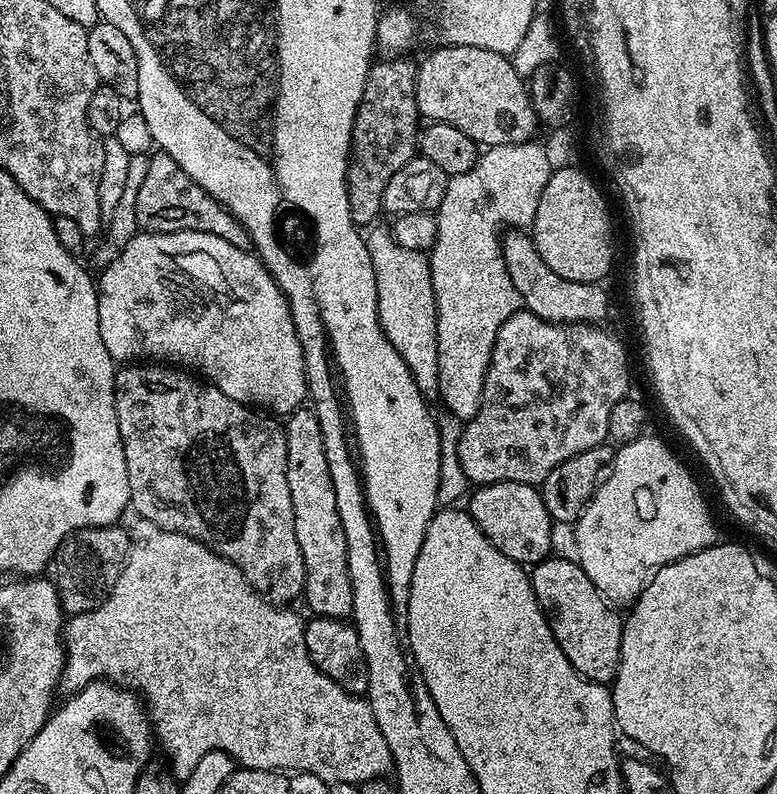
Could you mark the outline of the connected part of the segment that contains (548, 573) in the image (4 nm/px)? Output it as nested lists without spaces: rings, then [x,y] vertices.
[[[549,555],[531,569],[530,579],[536,601],[540,604],[544,617],[548,619],[550,630],[562,646],[562,654],[587,680],[611,685],[620,665],[620,643],[622,642],[622,616],[613,605],[605,600],[601,592],[586,578],[586,570],[575,559]]]

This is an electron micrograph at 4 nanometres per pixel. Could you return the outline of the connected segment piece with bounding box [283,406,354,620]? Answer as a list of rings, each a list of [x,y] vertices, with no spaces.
[[[301,406],[287,417],[288,424],[283,425],[284,437],[286,438],[286,482],[290,486],[290,502],[294,502],[294,538],[298,538],[298,550],[302,550],[302,562],[304,563],[304,590],[302,600],[308,603],[309,613],[317,616],[329,616],[335,620],[342,620],[352,615],[352,603],[354,602],[354,590],[350,582],[350,570],[348,569],[348,547],[346,546],[346,530],[340,525],[338,514],[338,498],[334,494],[334,482],[330,478],[330,462],[326,462],[326,450],[320,423],[315,411],[311,407]]]

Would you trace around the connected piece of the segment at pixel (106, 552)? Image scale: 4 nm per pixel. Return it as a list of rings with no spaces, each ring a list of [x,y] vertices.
[[[107,524],[101,528],[83,528],[60,543],[52,556],[50,579],[56,587],[60,606],[68,616],[93,612],[107,598],[128,563],[127,527]]]

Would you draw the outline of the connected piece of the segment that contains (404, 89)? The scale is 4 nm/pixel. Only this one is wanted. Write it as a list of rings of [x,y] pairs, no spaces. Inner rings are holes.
[[[408,58],[377,59],[368,71],[362,102],[352,127],[352,150],[348,162],[348,197],[357,225],[371,225],[384,206],[386,185],[406,162],[418,155],[422,117],[416,97],[416,69]]]

